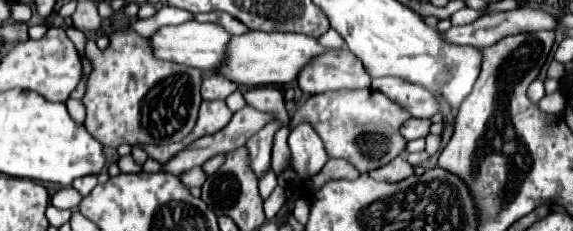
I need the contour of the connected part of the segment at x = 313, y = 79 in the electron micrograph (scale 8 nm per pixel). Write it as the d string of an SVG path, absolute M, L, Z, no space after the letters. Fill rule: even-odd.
M326 50L322 58L316 58L312 66L300 70L298 86L304 94L322 94L330 90L358 90L370 88L372 78L364 70L362 62L348 50Z

